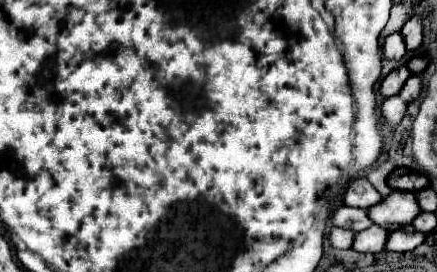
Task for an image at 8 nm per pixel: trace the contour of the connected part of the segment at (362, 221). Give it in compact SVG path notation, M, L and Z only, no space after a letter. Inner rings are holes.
M348 205L334 211L332 223L336 227L346 227L346 229L352 229L356 233L372 227L372 219L368 217L366 209L356 209L356 207L348 207Z

